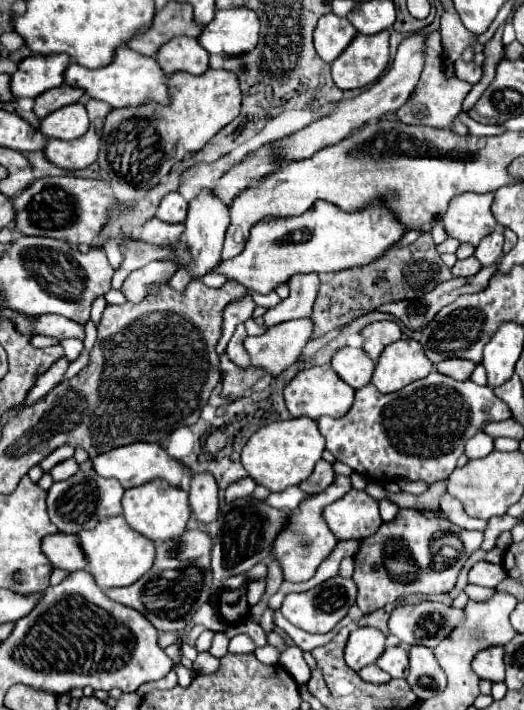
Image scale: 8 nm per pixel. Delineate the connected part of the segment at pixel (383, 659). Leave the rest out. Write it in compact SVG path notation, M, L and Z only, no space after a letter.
M387 647L385 651L383 651L383 655L377 659L377 665L383 669L383 671L387 671L393 679L405 679L407 677L407 663L409 663L409 659L407 659L407 649L403 649L403 647Z

